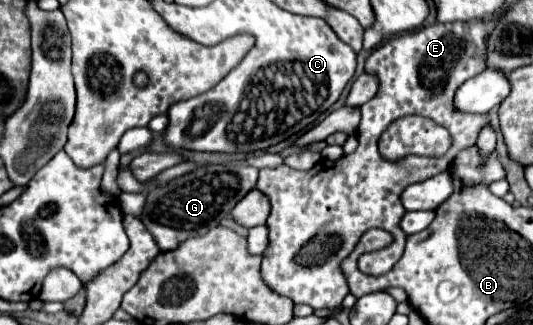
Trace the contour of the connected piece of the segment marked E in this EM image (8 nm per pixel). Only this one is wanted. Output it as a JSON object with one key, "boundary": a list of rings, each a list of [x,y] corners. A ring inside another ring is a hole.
{"boundary":[[[483,20],[473,22],[449,22],[449,24],[431,24],[425,28],[415,30],[413,34],[403,34],[391,38],[387,44],[373,50],[373,54],[365,62],[365,72],[375,74],[379,78],[379,92],[375,98],[371,98],[367,104],[361,106],[361,124],[357,130],[359,146],[353,154],[347,154],[339,158],[337,162],[321,160],[317,166],[313,166],[309,172],[293,170],[285,164],[277,168],[263,168],[259,172],[257,190],[263,192],[271,202],[271,214],[267,218],[267,230],[269,230],[269,244],[263,252],[263,264],[261,264],[261,276],[265,284],[281,294],[293,300],[293,304],[309,304],[311,308],[337,308],[341,306],[343,298],[349,294],[347,280],[341,272],[341,260],[345,260],[353,248],[357,246],[359,238],[369,228],[383,228],[389,230],[395,238],[391,244],[395,250],[395,262],[401,258],[401,252],[405,248],[407,234],[401,230],[401,218],[405,216],[405,208],[401,204],[401,192],[415,182],[423,182],[431,178],[433,174],[445,172],[451,164],[451,160],[461,152],[463,148],[475,146],[477,136],[485,124],[489,124],[487,116],[481,114],[461,114],[457,108],[453,108],[453,96],[457,88],[483,72],[487,68],[485,62],[485,48],[487,48],[487,36],[489,28]],[[417,114],[435,120],[437,124],[443,124],[443,128],[451,134],[451,148],[442,157],[429,157],[409,155],[401,160],[385,160],[377,150],[377,140],[381,132],[397,118]]]}

